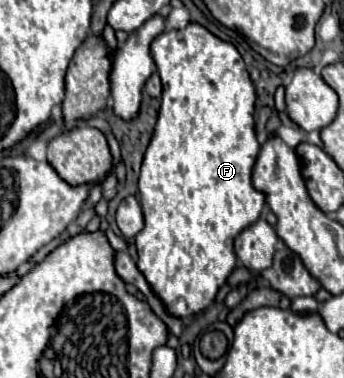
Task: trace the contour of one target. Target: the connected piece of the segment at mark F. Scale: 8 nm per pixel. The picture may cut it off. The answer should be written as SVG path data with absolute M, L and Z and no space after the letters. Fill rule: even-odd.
M189 23L185 29L173 29L173 31L161 33L151 43L151 55L155 59L155 65L157 65L157 71L159 71L159 77L163 83L163 93L161 93L161 109L159 109L159 117L155 123L155 131L153 131L147 151L145 151L141 175L139 175L139 193L141 193L141 207L145 213L145 227L135 235L135 245L137 245L137 253L139 253L137 265L139 265L139 271L145 275L145 279L149 281L149 285L153 287L153 291L165 303L167 311L175 317L189 319L195 313L207 309L215 301L219 287L227 281L227 277L231 275L235 261L237 261L235 251L233 251L235 235L239 235L239 231L243 231L247 225L251 225L259 219L263 203L265 203L265 195L261 191L257 191L251 181L251 171L253 171L253 165L255 165L255 159L259 153L259 143L257 143L257 133L255 133L255 99L257 99L257 95L255 95L255 85L249 77L249 71L245 67L241 53L231 43L215 37L209 29L205 29L199 23Z

